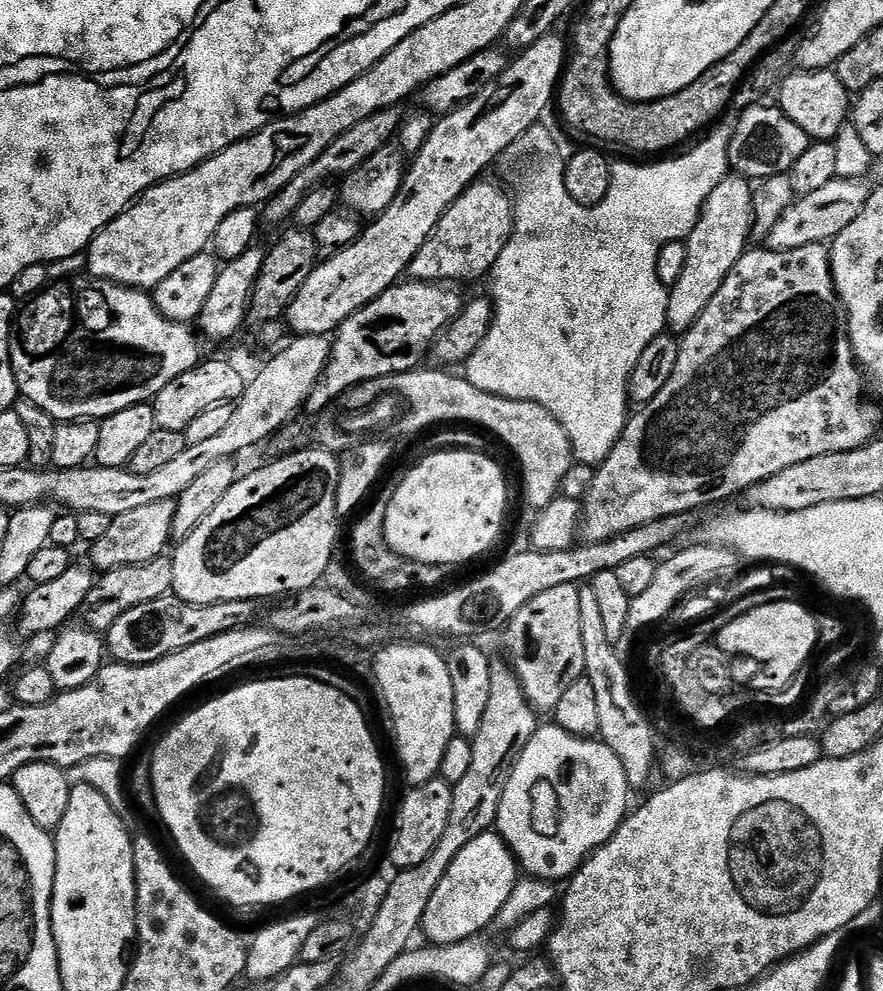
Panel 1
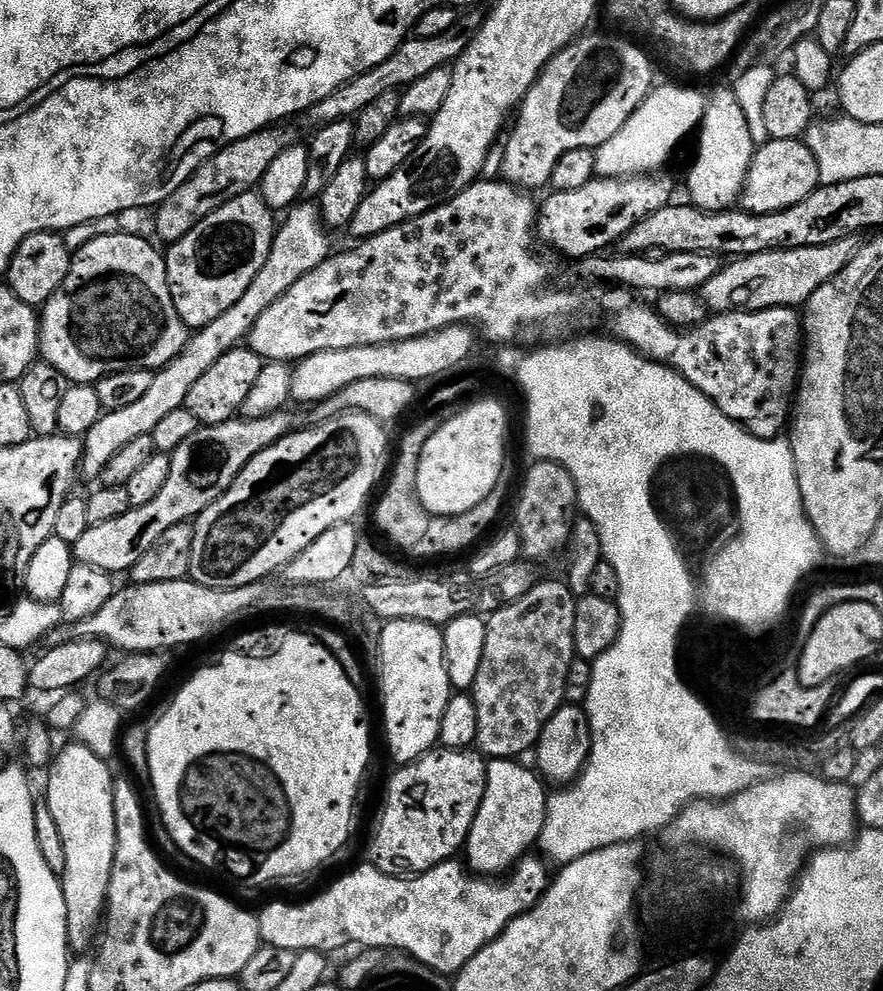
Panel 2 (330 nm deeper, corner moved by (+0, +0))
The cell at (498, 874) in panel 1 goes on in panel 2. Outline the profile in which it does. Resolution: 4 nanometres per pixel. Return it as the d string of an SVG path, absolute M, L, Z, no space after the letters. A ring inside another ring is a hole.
M519 759L492 760L488 766L486 794L478 806L478 814L472 823L472 829L466 841L466 864L473 873L485 878L496 878L499 872L507 873L515 864L533 851L534 845L542 834L542 826L546 822L546 806L548 805L549 789L545 781L531 767L523 768Z

